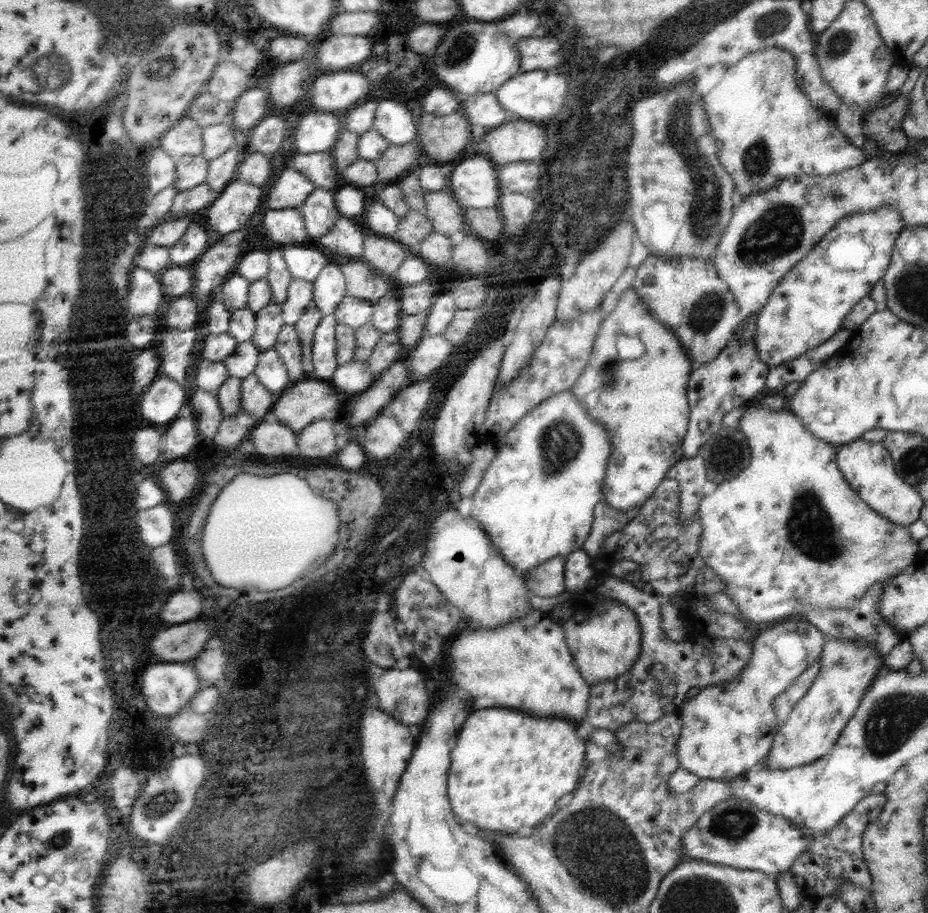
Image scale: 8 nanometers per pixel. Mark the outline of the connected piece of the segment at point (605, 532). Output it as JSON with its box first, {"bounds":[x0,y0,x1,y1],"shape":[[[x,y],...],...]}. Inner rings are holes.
{"bounds":[582,497,642,560],"shape":[[[603,497],[593,508],[594,522],[592,522],[590,534],[582,546],[586,554],[592,560],[600,558],[600,548],[604,543],[604,539],[615,531],[624,528],[625,524],[637,515],[641,506],[642,504],[639,504],[624,512],[609,506]]]}

